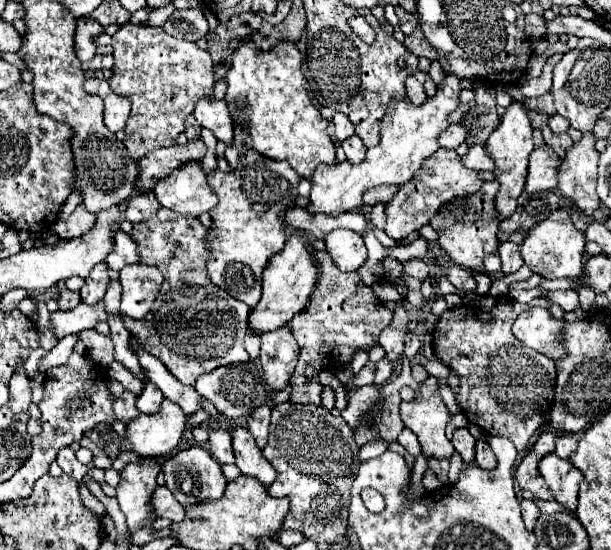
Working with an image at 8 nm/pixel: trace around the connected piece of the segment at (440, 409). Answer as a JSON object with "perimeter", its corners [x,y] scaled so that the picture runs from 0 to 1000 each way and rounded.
{"perimeter":[[[702,684],[689,698],[689,724],[656,731],[656,764],[663,778],[679,785],[696,829],[738,833],[745,825],[741,807],[728,793],[735,745],[718,716],[715,687]]]}

